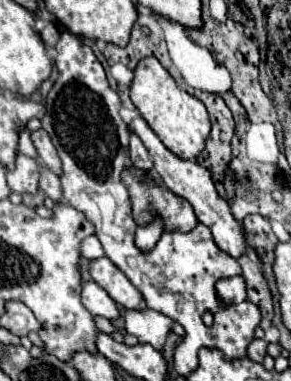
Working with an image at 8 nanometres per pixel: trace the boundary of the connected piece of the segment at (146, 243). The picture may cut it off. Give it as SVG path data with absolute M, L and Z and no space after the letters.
M150 223L150 227L138 227L136 229L134 243L142 253L148 253L156 245L160 235L162 235L162 227L158 227L158 223Z

